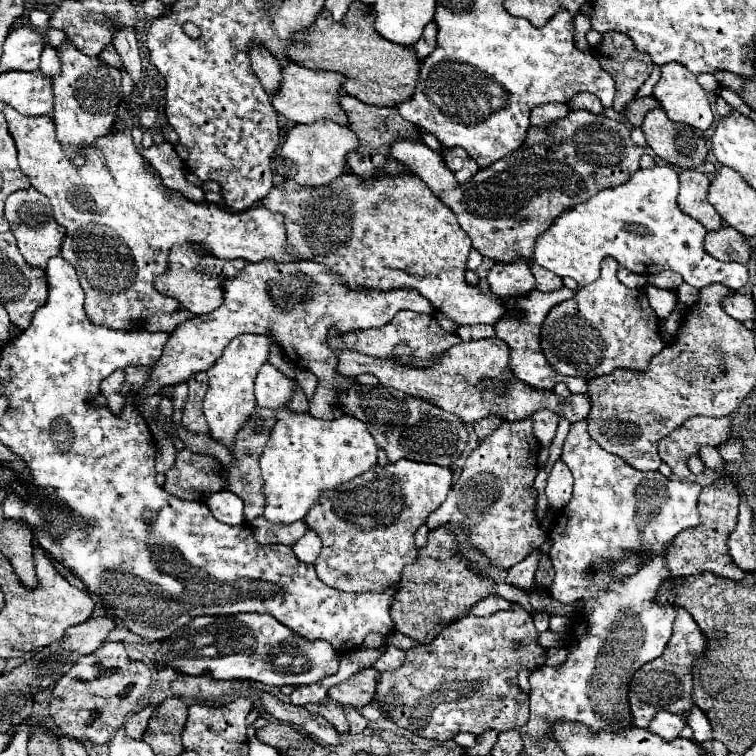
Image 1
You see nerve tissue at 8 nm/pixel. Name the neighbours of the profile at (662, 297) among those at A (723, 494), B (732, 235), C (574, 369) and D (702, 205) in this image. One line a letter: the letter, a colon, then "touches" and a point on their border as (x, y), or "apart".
A: apart
B: apart
C: touches (651, 305)
D: apart

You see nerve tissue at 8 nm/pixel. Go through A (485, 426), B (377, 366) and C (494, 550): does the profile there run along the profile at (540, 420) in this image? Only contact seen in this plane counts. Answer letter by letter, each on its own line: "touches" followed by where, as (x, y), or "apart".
A: apart
B: touches (545, 409)
C: touches (534, 434)

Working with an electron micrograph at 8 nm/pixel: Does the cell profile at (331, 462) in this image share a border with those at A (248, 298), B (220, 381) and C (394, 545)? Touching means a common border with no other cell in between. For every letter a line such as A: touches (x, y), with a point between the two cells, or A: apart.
A: touches (324, 418)
B: touches (254, 383)
C: touches (338, 486)

